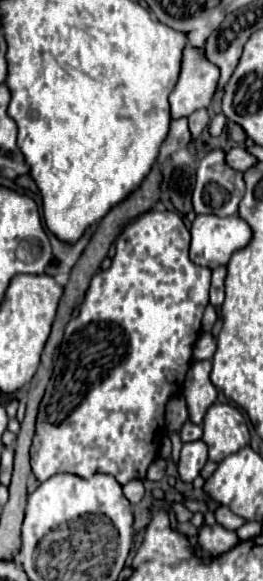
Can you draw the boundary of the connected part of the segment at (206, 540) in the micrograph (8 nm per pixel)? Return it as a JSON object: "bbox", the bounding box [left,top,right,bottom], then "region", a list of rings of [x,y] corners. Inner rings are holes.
{"bbox":[197,525,237,557],"region":[[[213,525],[213,527],[201,527],[199,537],[197,537],[197,547],[199,551],[205,551],[213,557],[219,557],[223,553],[227,553],[229,549],[233,549],[237,545],[237,535],[235,531],[227,531],[221,525]]]}

